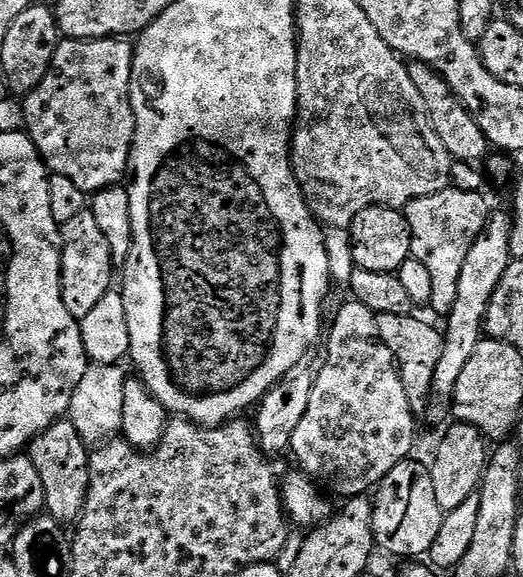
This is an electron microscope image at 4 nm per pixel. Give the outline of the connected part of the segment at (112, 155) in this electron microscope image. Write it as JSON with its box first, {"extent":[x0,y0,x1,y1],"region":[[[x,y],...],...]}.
{"extent":[23,38,137,196],"region":[[[65,38],[57,45],[57,51],[51,60],[51,69],[47,72],[47,76],[43,76],[41,83],[31,93],[24,95],[23,98],[25,130],[31,141],[37,145],[37,150],[41,154],[41,159],[45,162],[45,165],[49,167],[52,173],[67,176],[67,180],[72,180],[78,188],[83,188],[86,195],[89,196],[96,194],[98,190],[106,190],[109,186],[122,185],[131,170],[133,137],[135,136],[135,124],[137,123],[133,105],[131,104],[134,49],[134,43],[125,38]]]}

